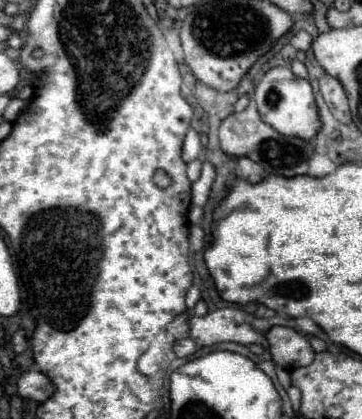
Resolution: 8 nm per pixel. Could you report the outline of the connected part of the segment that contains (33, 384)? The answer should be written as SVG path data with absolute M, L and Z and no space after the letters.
M28 371L18 379L18 393L24 399L32 399L38 403L44 403L48 397L52 397L56 387L52 381L40 373L40 371Z

